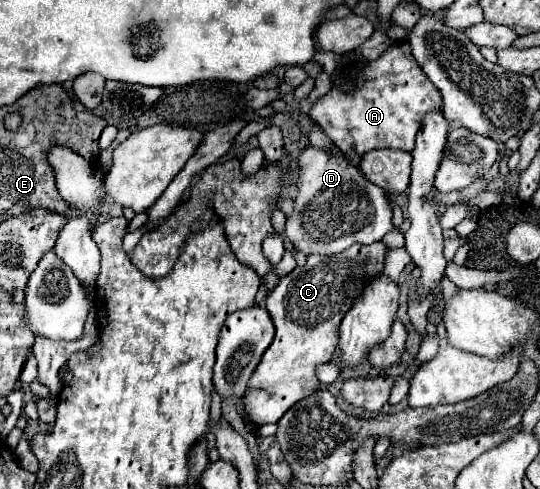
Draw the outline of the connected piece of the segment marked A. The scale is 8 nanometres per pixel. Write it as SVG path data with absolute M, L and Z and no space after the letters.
M398 41L398 43L390 45L378 59L360 61L354 67L350 67L348 71L340 73L338 81L330 89L330 93L320 97L318 101L314 101L308 115L334 141L334 145L338 149L342 149L342 153L356 151L358 155L364 155L372 149L412 151L416 131L422 125L424 117L432 111L442 111L442 93L428 81L426 73L414 61L408 41Z

